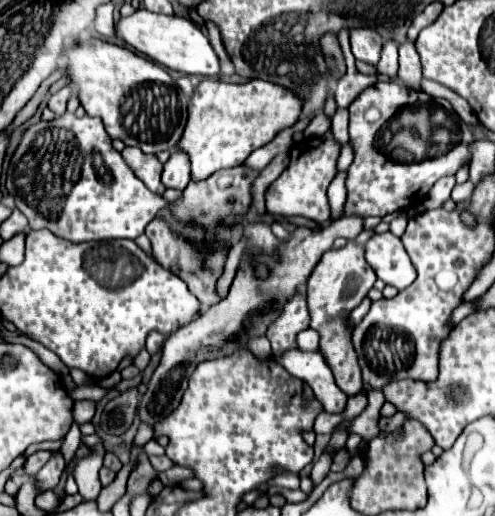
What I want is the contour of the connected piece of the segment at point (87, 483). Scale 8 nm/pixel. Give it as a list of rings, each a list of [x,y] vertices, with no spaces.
[[[86,458],[86,462],[78,464],[78,470],[74,470],[74,480],[78,482],[80,496],[84,500],[96,500],[102,486],[98,480],[98,470],[102,468],[102,458]]]

